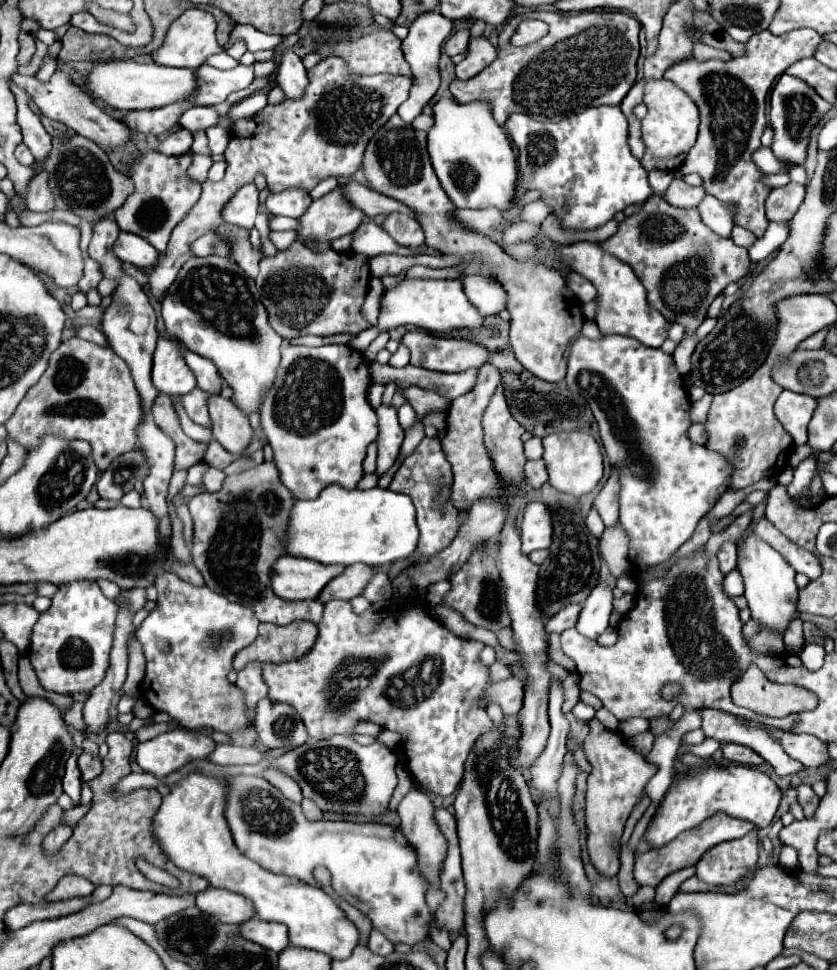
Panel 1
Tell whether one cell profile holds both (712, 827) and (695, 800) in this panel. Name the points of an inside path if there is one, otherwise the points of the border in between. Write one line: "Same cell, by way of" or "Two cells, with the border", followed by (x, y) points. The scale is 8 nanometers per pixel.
Two cells, with the border (683, 833), (688, 829), (701, 825), (702, 821), (705, 821), (708, 817), (713, 817), (716, 813), (725, 813), (728, 817), (739, 820)

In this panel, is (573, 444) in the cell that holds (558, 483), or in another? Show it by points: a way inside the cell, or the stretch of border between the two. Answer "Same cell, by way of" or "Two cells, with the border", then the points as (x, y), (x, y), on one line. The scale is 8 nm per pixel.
Same cell, by way of (570, 465)

